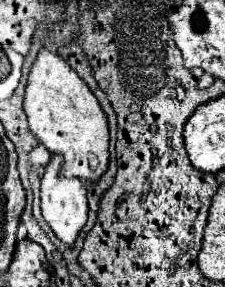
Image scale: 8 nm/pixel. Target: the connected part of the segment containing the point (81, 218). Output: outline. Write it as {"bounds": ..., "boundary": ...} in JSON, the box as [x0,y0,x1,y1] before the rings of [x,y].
{"bounds":[41,155,89,247],"boundary":[[[53,155],[51,157],[51,163],[47,165],[45,175],[41,177],[41,211],[43,211],[45,221],[53,229],[53,233],[63,243],[67,243],[69,247],[73,247],[79,231],[87,223],[87,213],[89,213],[87,191],[85,191],[85,185],[83,185],[81,179],[75,179],[75,177],[73,179],[67,179],[63,175],[63,167],[61,167],[59,155]]]}

